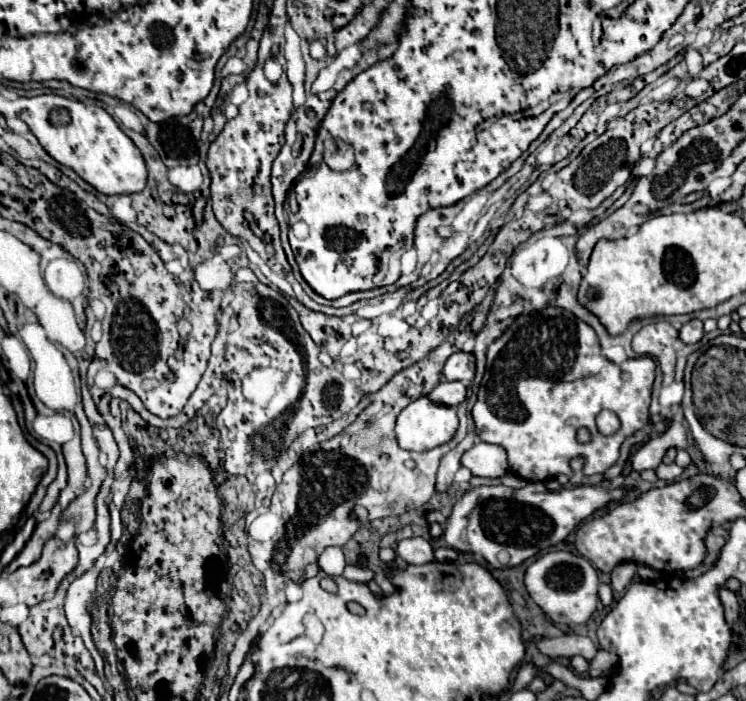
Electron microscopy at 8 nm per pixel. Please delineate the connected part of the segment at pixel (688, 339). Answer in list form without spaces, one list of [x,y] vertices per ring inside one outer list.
[[[698,318],[686,322],[680,330],[680,340],[684,344],[696,344],[702,340],[702,336],[704,336],[704,326],[702,326],[702,320],[698,320]]]

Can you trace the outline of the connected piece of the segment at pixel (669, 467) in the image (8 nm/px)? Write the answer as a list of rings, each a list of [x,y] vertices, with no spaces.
[[[660,464],[656,468],[656,476],[662,478],[662,480],[666,480],[666,482],[676,480],[680,474],[682,474],[682,468],[678,464]]]

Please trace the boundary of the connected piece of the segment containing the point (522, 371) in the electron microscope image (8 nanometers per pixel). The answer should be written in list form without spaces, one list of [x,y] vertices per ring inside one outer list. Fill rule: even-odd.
[[[546,306],[546,308],[542,308],[542,310],[538,310],[538,312],[532,312],[532,314],[520,314],[520,318],[516,318],[516,322],[512,322],[512,326],[510,326],[508,330],[504,330],[504,334],[502,334],[496,342],[492,342],[492,344],[488,346],[486,358],[488,358],[488,362],[486,362],[486,374],[484,374],[482,384],[480,384],[480,390],[478,390],[478,400],[476,400],[474,408],[472,408],[472,418],[474,418],[474,422],[476,422],[476,432],[478,432],[480,440],[502,446],[502,448],[506,450],[506,454],[508,454],[510,470],[512,470],[514,474],[518,474],[520,478],[524,478],[524,480],[544,482],[544,480],[550,480],[550,478],[554,478],[554,476],[558,476],[558,474],[572,476],[570,460],[572,460],[574,456],[584,456],[584,458],[586,458],[586,462],[584,462],[584,474],[586,474],[586,476],[602,474],[602,472],[606,472],[610,466],[614,466],[614,464],[618,462],[618,458],[620,458],[620,444],[624,442],[624,438],[630,436],[630,434],[634,434],[636,430],[644,428],[644,426],[650,422],[650,412],[648,412],[648,408],[650,408],[650,400],[652,400],[652,384],[654,384],[654,378],[656,378],[656,362],[654,362],[650,356],[630,358],[630,360],[626,360],[626,362],[622,362],[622,364],[610,362],[608,358],[604,358],[604,356],[600,354],[600,342],[598,342],[598,338],[596,338],[596,332],[592,330],[592,326],[588,326],[586,322],[582,322],[580,318],[576,318],[572,312],[568,312],[568,310],[564,310],[564,308]],[[604,408],[612,410],[612,412],[620,418],[620,430],[614,432],[614,434],[610,434],[610,436],[600,434],[598,428],[596,428],[596,416],[598,416],[598,412],[604,410]],[[580,426],[586,426],[586,428],[592,432],[592,442],[590,442],[590,444],[578,444],[578,442],[576,442],[576,430],[578,430]]]

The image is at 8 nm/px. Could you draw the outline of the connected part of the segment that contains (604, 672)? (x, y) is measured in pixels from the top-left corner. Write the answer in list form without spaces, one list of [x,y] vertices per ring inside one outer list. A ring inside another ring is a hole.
[[[598,650],[598,654],[594,656],[594,660],[590,660],[590,676],[608,676],[610,670],[616,666],[618,658],[614,654],[610,654],[608,650]]]

